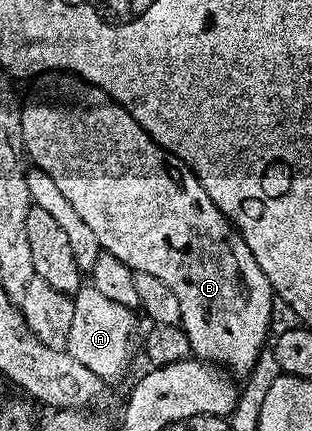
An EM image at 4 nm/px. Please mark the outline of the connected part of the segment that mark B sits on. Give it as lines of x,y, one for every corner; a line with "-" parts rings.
70,75
55,77
58,78
55,81
48,82
43,87
42,94
35,101
29,102
27,100
23,104
22,130
24,131
27,158
37,168
44,170
48,175
52,175
56,187
60,187
60,191
68,198
68,203
72,203
72,207
76,207
80,219
84,219
84,223
88,223
88,227
92,227
92,232
96,234
96,239
102,244
105,252
116,255
116,259
120,259
135,273
147,273
148,275
156,275
156,279
164,279
164,283
168,283
168,287
172,287
172,291
176,291
176,300
180,303
180,315
182,316
180,324
183,331
188,335
190,352
197,360
207,362
214,367
221,367
231,374
249,374
263,346
267,344
266,332
270,329
270,316
274,313
274,305
276,306
274,288
268,283
264,271
260,271
260,263
256,263
256,255
252,255
248,243
244,243
242,234
219,211
216,203
212,203
212,199
208,199
208,191
204,191
200,179
190,170
190,166
184,164
173,153
156,144
146,134
144,127
140,127
140,123
136,123
136,119
132,119
132,115
123,105
118,104
117,101
111,101
109,95
102,89
98,89
81,79
75,79

